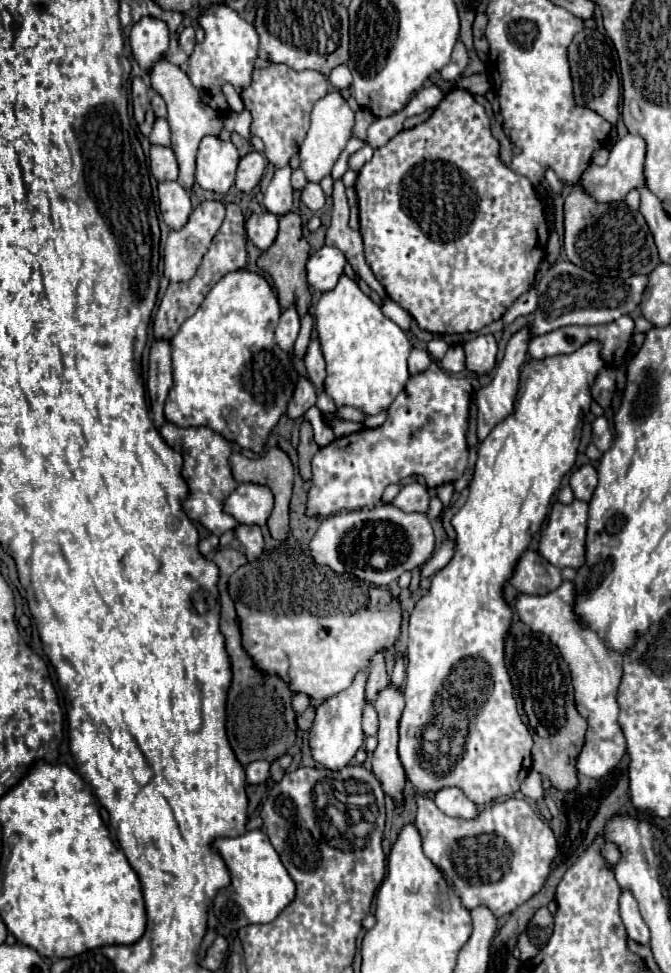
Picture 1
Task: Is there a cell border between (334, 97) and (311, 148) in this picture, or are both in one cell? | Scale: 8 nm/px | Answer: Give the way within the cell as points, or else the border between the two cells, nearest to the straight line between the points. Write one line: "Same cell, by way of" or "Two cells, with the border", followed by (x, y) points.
Same cell, by way of (318, 123)

